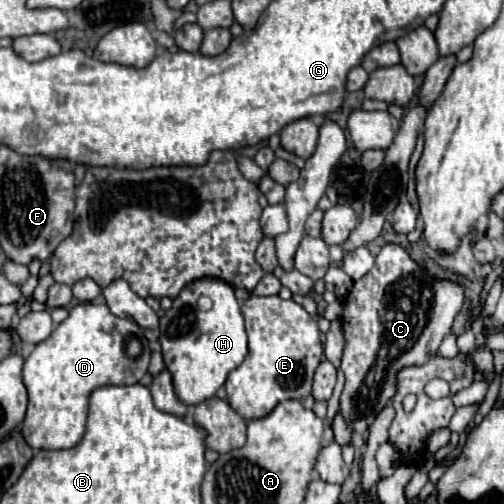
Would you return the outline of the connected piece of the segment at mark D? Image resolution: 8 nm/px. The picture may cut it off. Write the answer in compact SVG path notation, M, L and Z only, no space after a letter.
M104 302L76 304L50 338L36 344L24 360L22 376L28 390L28 412L20 428L24 440L34 450L76 446L84 436L90 392L106 384L136 384L146 374L148 364L148 340L134 320L114 316Z

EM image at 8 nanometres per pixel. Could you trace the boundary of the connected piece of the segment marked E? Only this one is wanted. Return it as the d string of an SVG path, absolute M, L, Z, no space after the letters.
M250 296L242 304L242 308L244 308L242 314L246 320L246 334L248 334L248 356L238 368L234 368L228 374L226 392L228 392L228 402L232 404L232 408L244 420L254 420L254 418L266 416L278 402L304 400L306 396L310 396L312 376L324 354L324 344L322 344L316 322L294 300L282 300L280 296Z

